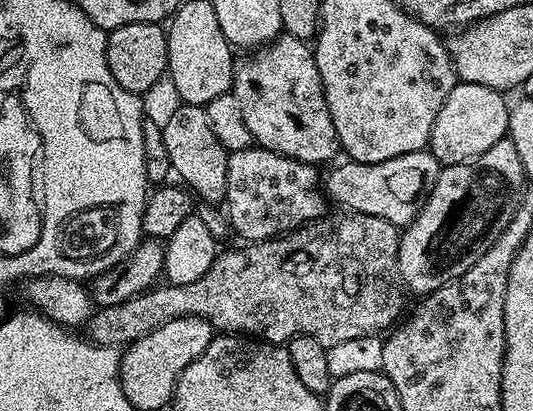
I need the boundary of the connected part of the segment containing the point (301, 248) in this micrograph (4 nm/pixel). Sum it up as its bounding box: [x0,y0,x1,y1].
[87,210,405,349]

